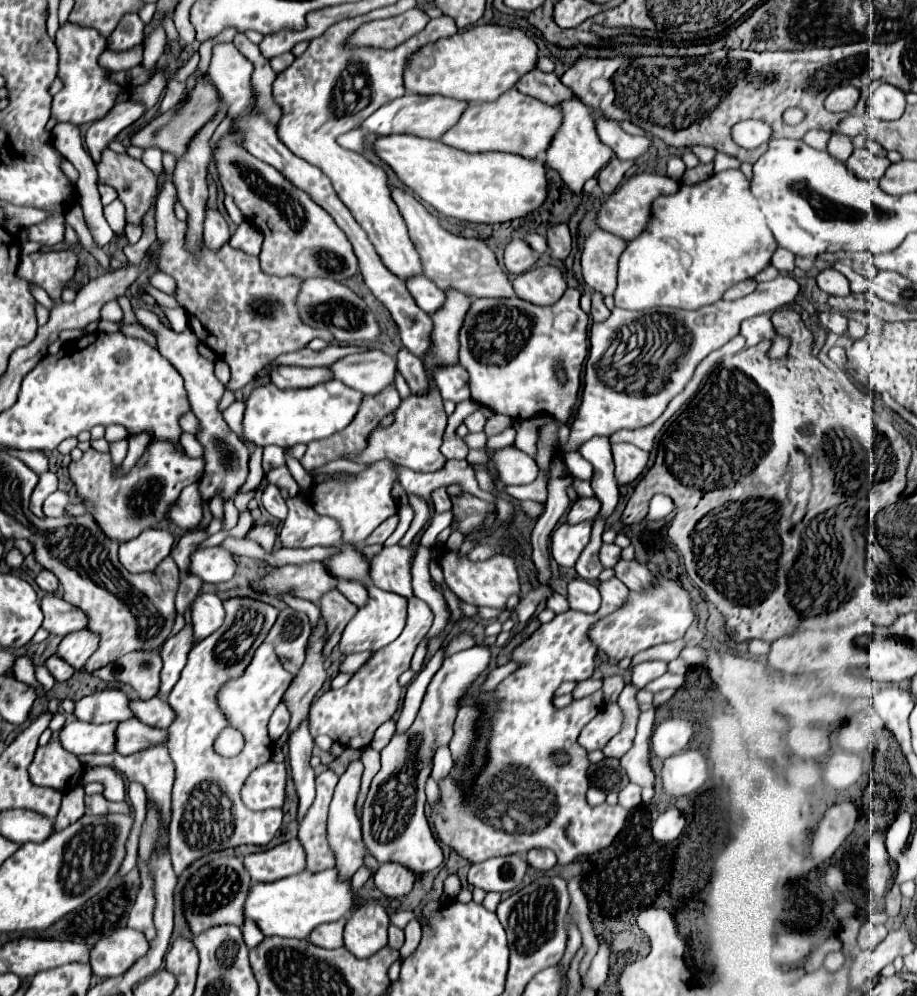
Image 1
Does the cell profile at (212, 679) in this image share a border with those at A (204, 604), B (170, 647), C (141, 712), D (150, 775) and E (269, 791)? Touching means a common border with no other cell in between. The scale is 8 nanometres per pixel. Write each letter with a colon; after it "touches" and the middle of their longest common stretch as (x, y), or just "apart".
A: touches (220, 625)
B: touches (181, 672)
C: touches (172, 710)
D: touches (173, 780)
E: touches (242, 785)

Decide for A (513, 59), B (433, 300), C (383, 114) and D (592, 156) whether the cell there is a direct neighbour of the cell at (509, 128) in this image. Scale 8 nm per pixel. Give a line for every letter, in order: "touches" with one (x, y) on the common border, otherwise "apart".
A: touches (494, 99)
B: apart
C: touches (454, 123)
D: touches (556, 131)

